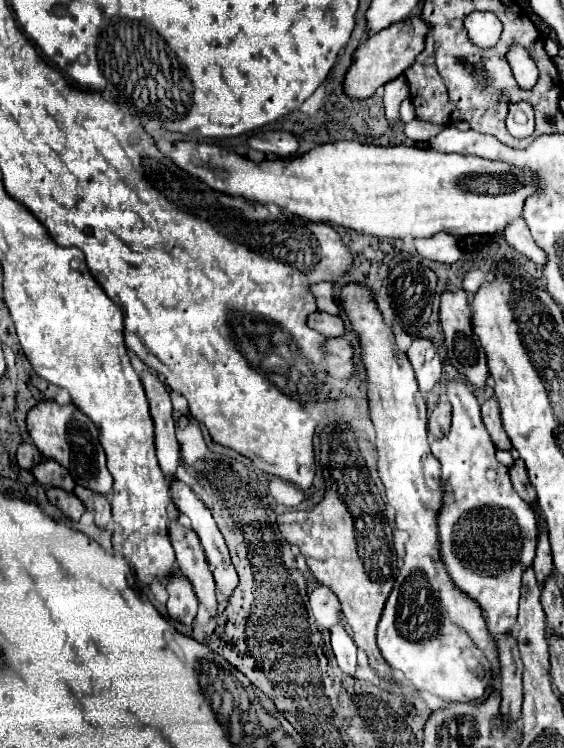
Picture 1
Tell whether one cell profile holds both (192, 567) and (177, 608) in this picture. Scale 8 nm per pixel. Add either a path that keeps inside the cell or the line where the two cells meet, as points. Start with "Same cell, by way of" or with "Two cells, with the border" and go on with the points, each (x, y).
Two cells, with the border (176, 570), (179, 573), (181, 573), (181, 575), (188, 577), (189, 583), (192, 583), (193, 591), (196, 593), (199, 603)

